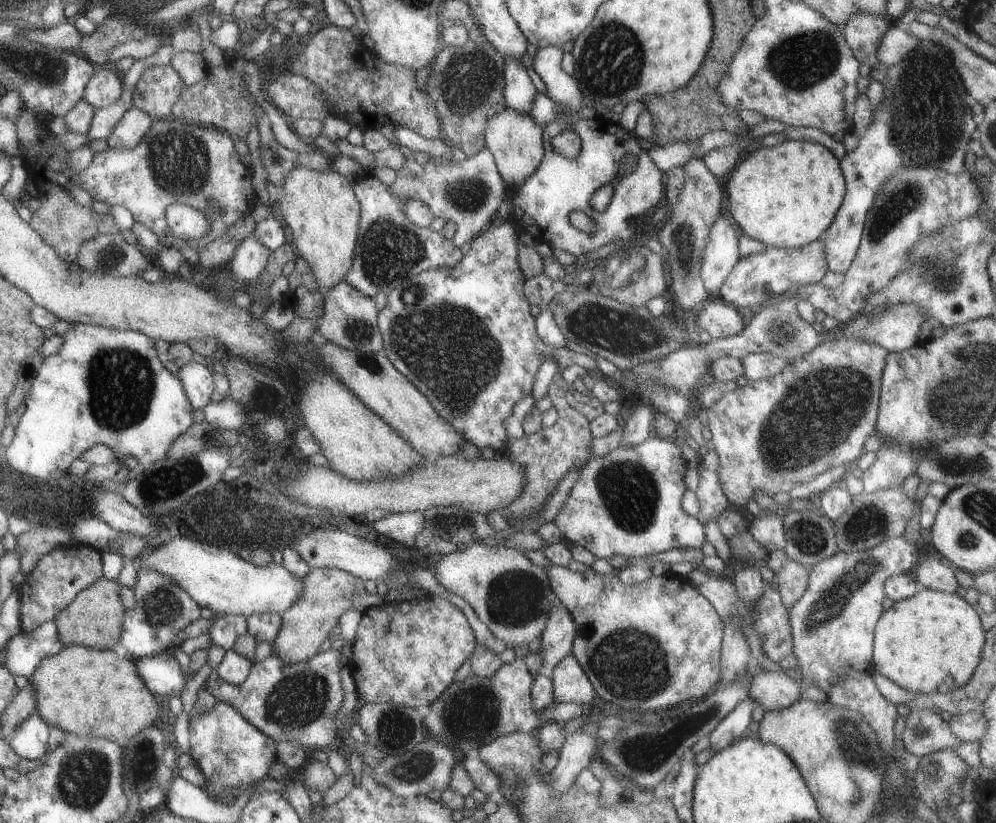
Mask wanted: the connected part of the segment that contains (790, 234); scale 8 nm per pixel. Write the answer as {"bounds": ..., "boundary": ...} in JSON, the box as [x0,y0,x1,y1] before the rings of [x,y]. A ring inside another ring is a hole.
{"bounds":[723,139,845,247],"boundary":[[[786,139],[780,144],[771,147],[758,147],[751,153],[746,152],[741,158],[741,161],[736,165],[734,170],[731,170],[726,180],[723,181],[725,198],[725,212],[730,217],[732,222],[736,225],[736,228],[740,234],[748,235],[754,240],[763,242],[767,247],[801,247],[813,240],[820,238],[825,230],[832,224],[840,205],[842,204],[845,191],[845,178],[840,168],[840,161],[836,159],[836,156],[826,147],[820,143],[814,143],[804,140],[791,140]]]}

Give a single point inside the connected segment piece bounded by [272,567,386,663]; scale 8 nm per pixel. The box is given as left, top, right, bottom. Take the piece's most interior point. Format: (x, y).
(327, 593)

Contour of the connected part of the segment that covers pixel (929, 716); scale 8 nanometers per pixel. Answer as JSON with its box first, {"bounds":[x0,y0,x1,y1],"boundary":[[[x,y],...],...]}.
{"bounds":[900,706,980,766],"boundary":[[[910,706],[903,709],[906,728],[900,738],[906,751],[919,758],[944,749],[953,750],[969,766],[980,766],[979,741],[962,742],[952,734],[949,724],[939,712]]]}

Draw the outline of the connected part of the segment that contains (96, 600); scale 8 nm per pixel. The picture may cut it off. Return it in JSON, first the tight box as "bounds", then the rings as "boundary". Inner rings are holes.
{"bounds":[54,577,125,651],"boundary":[[[100,577],[94,584],[81,590],[76,598],[55,618],[54,622],[64,647],[82,645],[112,651],[123,633],[125,609],[120,600],[118,581]]]}

